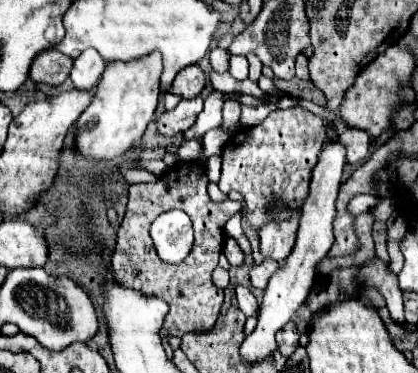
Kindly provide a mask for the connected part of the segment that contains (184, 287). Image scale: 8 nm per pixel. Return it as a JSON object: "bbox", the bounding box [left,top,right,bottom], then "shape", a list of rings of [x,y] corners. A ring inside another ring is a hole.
{"bbox":[112,161,242,337],"shape":[[[180,161],[154,183],[130,185],[126,215],[118,229],[116,249],[112,253],[112,271],[116,281],[124,287],[164,297],[170,303],[170,313],[166,315],[164,329],[160,331],[162,337],[182,337],[186,331],[204,331],[214,327],[224,303],[224,291],[212,283],[212,269],[218,267],[220,249],[226,239],[224,225],[230,217],[242,211],[242,205],[230,199],[214,203],[208,195],[208,183],[210,181],[200,161]],[[168,209],[182,209],[194,225],[194,245],[186,259],[178,265],[162,261],[150,237],[152,221]]]}

